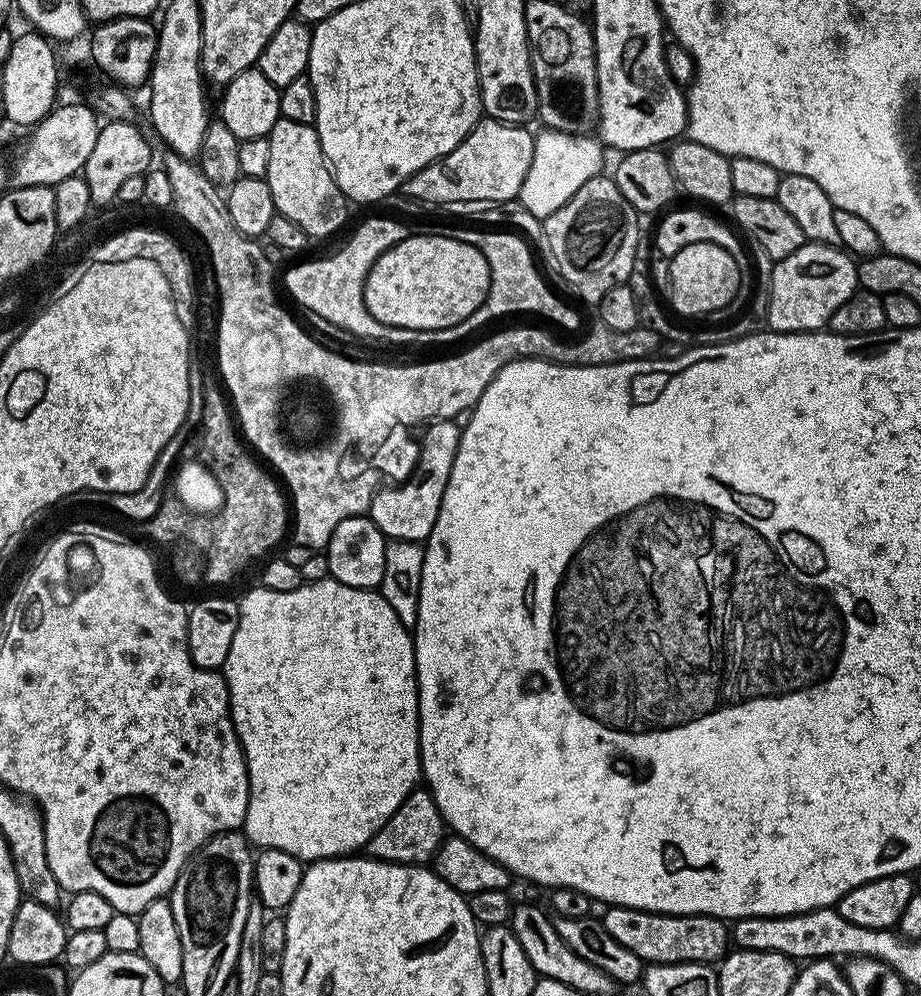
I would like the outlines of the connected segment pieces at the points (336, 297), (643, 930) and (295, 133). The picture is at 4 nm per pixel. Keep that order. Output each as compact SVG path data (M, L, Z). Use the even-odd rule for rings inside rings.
M372 216L364 220L352 232L352 237L337 250L333 256L324 256L321 260L308 260L305 264L296 264L284 276L284 284L288 292L301 304L308 308L312 300L316 300L312 312L320 320L349 332L352 336L361 336L364 340L372 340L382 325L378 318L366 310L364 301L364 279L370 274L374 262L388 248L393 248L410 234L410 228L391 220L388 216Z
M608 906L602 919L614 942L634 950L648 964L712 964L724 959L730 948L730 928L716 916L671 916L665 912L643 912L637 908Z
M281 118L274 122L267 137L270 142L270 166L266 179L277 213L290 218L290 222L298 222L310 238L334 235L343 226L350 204L332 177L315 127Z

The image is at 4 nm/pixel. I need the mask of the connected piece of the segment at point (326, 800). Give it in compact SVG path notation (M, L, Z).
M394 540L386 543L386 570L382 570L382 582L378 591L346 586L329 578L305 582L298 586L298 590L290 590L286 594L255 586L244 597L239 597L238 630L234 630L234 642L230 642L230 654L226 654L222 675L228 685L228 707L232 710L232 725L248 767L248 809L242 832L257 849L286 850L286 854L294 854L294 858L302 862L343 858L363 849L368 839L391 818L398 806L402 806L405 798L412 793L412 789L417 787L422 776L420 711L416 685L416 646L410 630L415 629L418 618L423 561L424 548L417 541Z

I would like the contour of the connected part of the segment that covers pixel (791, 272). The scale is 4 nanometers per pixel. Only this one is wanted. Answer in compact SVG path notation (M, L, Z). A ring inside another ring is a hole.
M805 242L785 260L775 261L772 284L767 285L766 324L774 332L815 332L828 323L830 314L857 291L857 261L839 246Z

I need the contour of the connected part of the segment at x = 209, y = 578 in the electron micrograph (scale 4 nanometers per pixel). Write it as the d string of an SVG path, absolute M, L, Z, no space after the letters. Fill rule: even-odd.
M212 378L205 379L204 382L204 413L198 429L198 437L200 436L198 460L216 475L220 483L224 495L220 511L211 516L198 516L181 508L179 503L168 502L161 507L147 525L149 534L172 555L173 570L188 584L224 584L227 580L234 579L239 568L246 567L251 560L258 559L257 561L259 561L265 554L271 553L273 551L271 548L283 538L284 527L287 524L289 527L290 524L290 508L286 503L286 496L281 485L271 475L268 477L252 461L253 453L246 447L245 441L238 431L233 409L226 399L221 385L217 381L216 384Z

